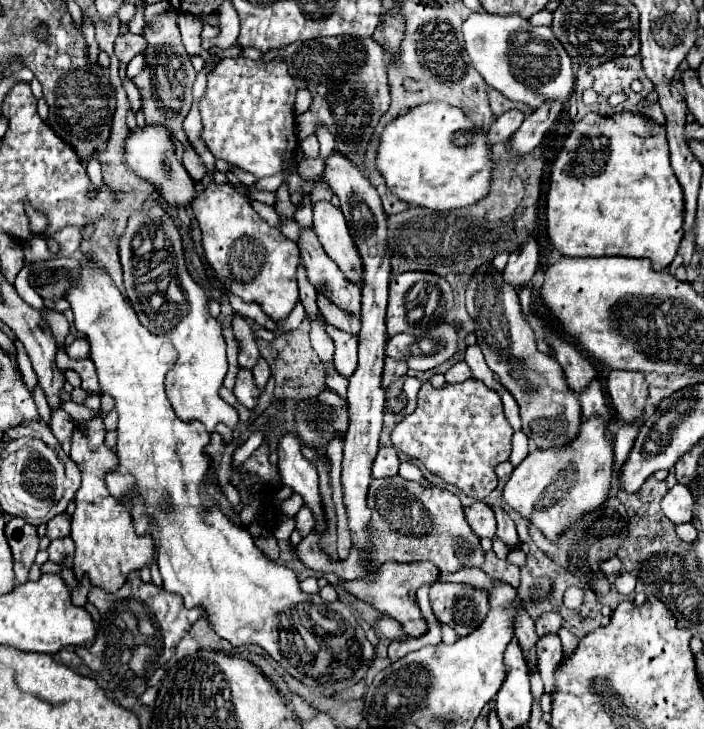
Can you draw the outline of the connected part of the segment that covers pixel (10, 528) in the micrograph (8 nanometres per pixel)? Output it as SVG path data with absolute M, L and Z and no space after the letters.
M10 518L6 522L6 540L14 556L14 576L18 584L28 580L28 570L34 564L38 552L38 534L36 528L26 524L22 518Z

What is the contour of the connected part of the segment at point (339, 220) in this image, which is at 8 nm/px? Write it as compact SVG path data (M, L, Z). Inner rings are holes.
M330 202L314 204L314 232L326 254L338 264L344 276L356 286L362 286L364 264L350 238L342 210Z

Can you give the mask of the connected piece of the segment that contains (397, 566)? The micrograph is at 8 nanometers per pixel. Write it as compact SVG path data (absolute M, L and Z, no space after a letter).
M384 562L382 568L378 568L378 576L374 576L374 572L370 574L370 580L360 578L360 580L340 580L340 588L344 588L346 592L354 594L356 598L374 604L376 610L390 614L392 618L396 618L406 634L410 636L422 636L428 630L428 624L424 620L424 616L420 614L420 608L416 604L416 590L426 584L432 582L438 576L438 568L432 562L414 562L414 564L400 564L400 562Z

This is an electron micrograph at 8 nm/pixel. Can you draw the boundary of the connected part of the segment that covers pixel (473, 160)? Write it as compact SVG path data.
M428 102L410 108L406 114L388 122L376 150L376 168L382 174L388 192L410 206L422 206L430 210L456 210L474 204L490 190L490 146L482 130L476 130L460 108L446 102Z

